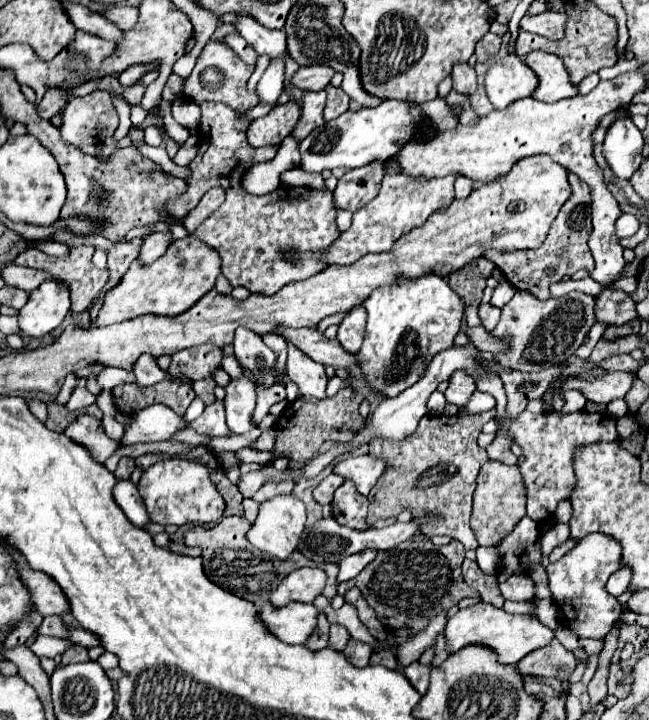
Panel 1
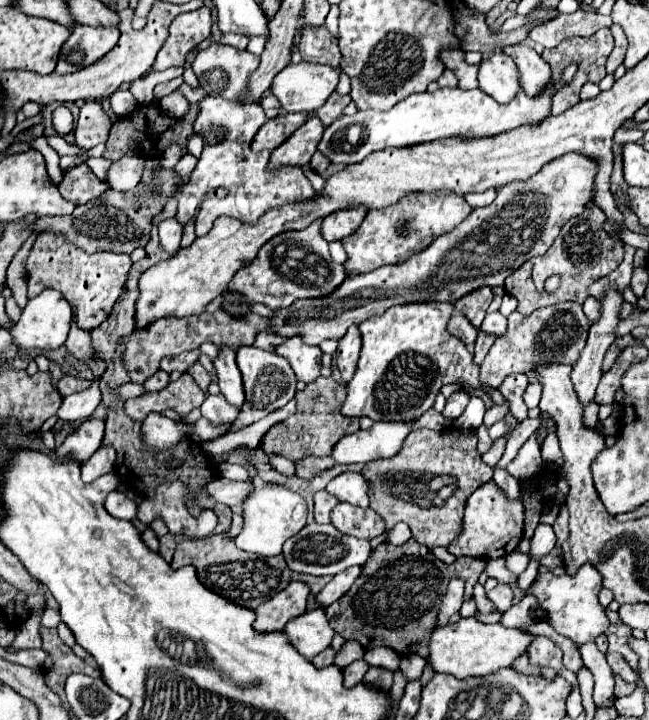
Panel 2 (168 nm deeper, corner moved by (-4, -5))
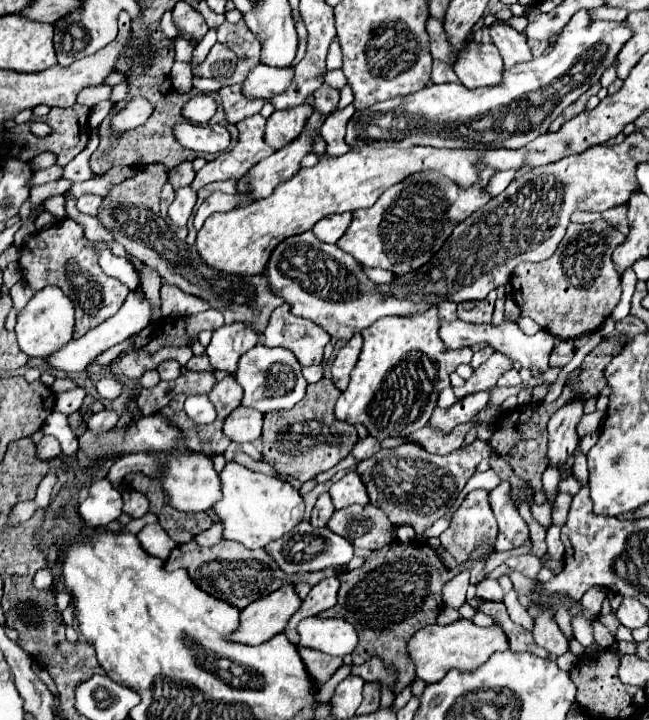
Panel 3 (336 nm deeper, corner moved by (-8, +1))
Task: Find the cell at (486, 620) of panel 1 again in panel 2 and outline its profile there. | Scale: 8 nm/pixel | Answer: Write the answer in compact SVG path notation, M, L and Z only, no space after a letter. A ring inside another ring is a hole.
M461 618L459 622L439 626L429 640L429 662L435 672L445 672L455 678L469 676L487 676L499 668L513 666L513 662L527 654L527 648L535 640L533 634L527 634L517 628L505 628L503 624L483 624L477 618Z

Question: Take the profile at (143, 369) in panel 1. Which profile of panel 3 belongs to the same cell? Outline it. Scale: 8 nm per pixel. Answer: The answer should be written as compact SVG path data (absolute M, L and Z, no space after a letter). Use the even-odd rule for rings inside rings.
M167 360L167 362L161 362L157 366L161 380L175 380L179 376L179 370L181 370L181 366L179 366L177 360Z

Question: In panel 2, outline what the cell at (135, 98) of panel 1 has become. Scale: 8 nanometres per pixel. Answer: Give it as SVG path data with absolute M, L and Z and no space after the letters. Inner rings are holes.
M207 6L193 12L179 14L171 24L169 38L159 50L149 74L171 66L183 66L187 52L199 42L203 42L209 36L209 32L211 32L211 18Z

